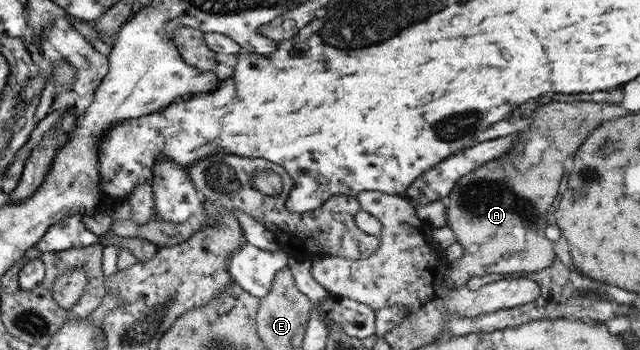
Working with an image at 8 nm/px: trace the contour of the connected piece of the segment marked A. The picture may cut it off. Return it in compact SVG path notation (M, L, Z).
M551 101L549 104L543 104L538 108L537 112L534 108L531 108L524 117L530 115L532 119L524 121L523 132L519 132L520 139L518 144L514 145L505 155L502 155L499 159L488 161L483 165L480 165L475 171L468 173L461 177L457 182L457 185L451 190L446 200L445 219L447 219L447 226L453 231L455 235L456 243L459 243L464 248L464 254L459 260L455 260L453 263L447 263L446 269L444 269L443 283L450 288L465 286L467 281L473 277L483 277L489 274L508 274L508 273L537 273L551 267L553 263L553 257L555 257L555 251L553 251L553 241L549 241L545 237L545 229L547 229L547 211L549 207L553 205L553 199L557 195L557 189L559 189L559 181L563 177L563 161L569 159L571 155L574 155L576 151L581 147L581 144L585 141L585 138L597 127L601 127L604 121L607 121L611 117L611 109L607 107L607 104L601 102L591 101L576 101L576 102L563 102L563 101Z

